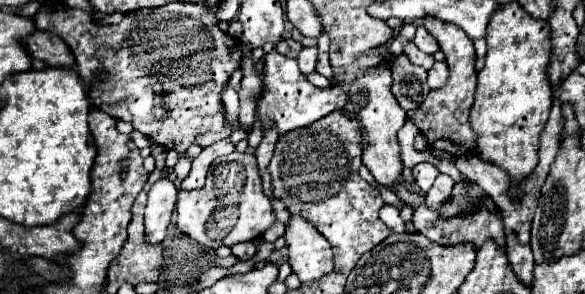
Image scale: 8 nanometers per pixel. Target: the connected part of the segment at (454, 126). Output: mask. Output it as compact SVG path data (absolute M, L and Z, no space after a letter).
M424 18L422 22L430 34L440 44L440 50L446 56L446 64L450 68L450 76L444 86L432 90L428 98L424 100L418 110L406 112L406 118L416 124L416 128L428 138L430 146L434 150L448 152L452 156L464 156L472 154L476 150L476 132L470 128L470 108L474 104L474 92L476 92L476 52L472 46L472 40L466 38L466 32L458 26L450 26L448 22L434 22L434 18Z

